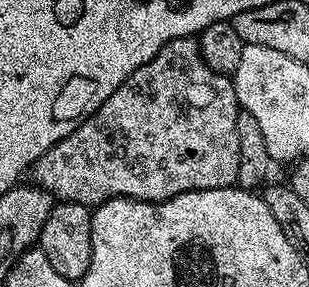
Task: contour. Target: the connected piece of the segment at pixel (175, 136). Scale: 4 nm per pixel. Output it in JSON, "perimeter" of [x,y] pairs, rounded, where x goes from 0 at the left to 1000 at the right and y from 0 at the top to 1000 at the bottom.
{"perimeter":[[[638,132],[560,136],[528,157],[518,185],[505,185],[505,199],[492,199],[492,213],[453,226],[453,240],[440,240],[440,254],[427,254],[427,268],[414,268],[414,282],[401,282],[401,296],[388,296],[388,310],[375,310],[375,324],[362,324],[362,338],[333,352],[324,380],[311,380],[311,394],[298,394],[249,449],[220,463],[220,477],[181,491],[181,505],[168,505],[168,519],[155,519],[155,533],[142,533],[104,571],[107,634],[162,669],[178,697],[265,707],[294,728],[324,707],[346,707],[353,693],[463,693],[482,707],[521,707],[528,693],[553,693],[583,672],[761,648],[770,634],[770,592],[777,589],[777,477],[764,463],[764,408],[773,383],[754,272],[689,247],[670,226],[641,167]]]}

